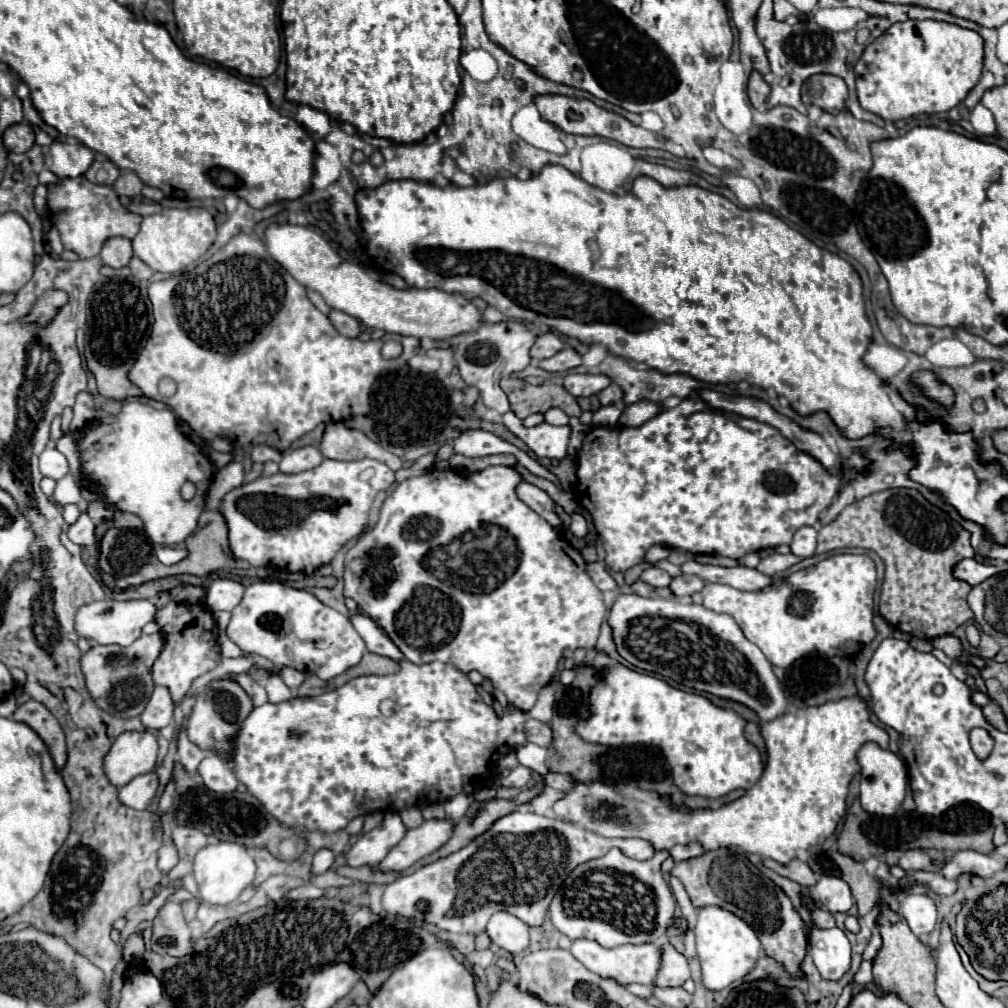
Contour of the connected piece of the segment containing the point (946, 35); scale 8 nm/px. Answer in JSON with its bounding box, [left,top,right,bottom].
[854,21,982,121]

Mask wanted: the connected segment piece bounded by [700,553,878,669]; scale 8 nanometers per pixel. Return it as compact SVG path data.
M840 553L832 555L808 569L792 573L784 581L776 581L766 589L760 591L738 591L728 585L708 583L701 590L702 605L716 613L728 613L734 617L738 627L744 631L746 639L762 649L768 661L776 667L790 667L796 659L808 653L824 653L824 655L840 655L840 657L854 657L864 645L868 645L876 629L872 625L874 615L874 591L876 591L876 565L868 555L850 555Z

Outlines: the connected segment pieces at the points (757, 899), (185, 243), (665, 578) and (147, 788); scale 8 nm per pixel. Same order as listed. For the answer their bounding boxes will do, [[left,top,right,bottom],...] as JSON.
[[672,849,834,977],[132,207,216,273],[640,567,672,587],[118,773,158,809]]

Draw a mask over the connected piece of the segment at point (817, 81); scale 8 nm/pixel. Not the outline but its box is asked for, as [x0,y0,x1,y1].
[802,75,848,113]

